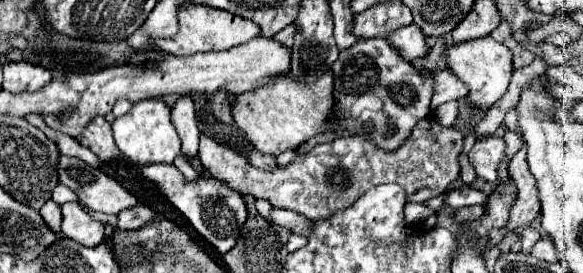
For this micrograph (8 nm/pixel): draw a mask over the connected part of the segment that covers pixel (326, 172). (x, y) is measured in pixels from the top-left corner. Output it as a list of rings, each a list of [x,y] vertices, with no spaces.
[[[422,119],[412,129],[408,143],[404,147],[386,153],[372,147],[362,137],[338,137],[330,143],[316,145],[312,151],[298,155],[290,165],[278,167],[274,171],[260,171],[252,167],[244,155],[226,149],[224,145],[200,137],[200,163],[218,181],[226,183],[234,191],[266,199],[276,209],[288,209],[310,221],[326,219],[328,215],[350,207],[368,189],[382,183],[398,183],[406,189],[408,201],[424,203],[448,189],[460,173],[458,155],[464,147],[464,135],[458,127],[442,127],[436,119]]]

